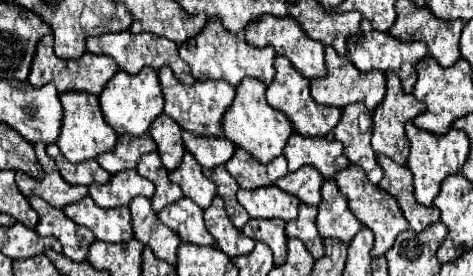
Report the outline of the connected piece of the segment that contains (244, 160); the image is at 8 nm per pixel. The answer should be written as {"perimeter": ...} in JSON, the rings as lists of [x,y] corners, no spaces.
{"perimeter":[[[240,147],[232,155],[232,159],[226,163],[226,169],[238,181],[240,189],[248,189],[248,191],[258,189],[258,187],[266,187],[266,185],[274,185],[276,179],[280,179],[288,173],[284,155],[262,165],[256,159],[252,159],[250,153],[246,153]]]}

